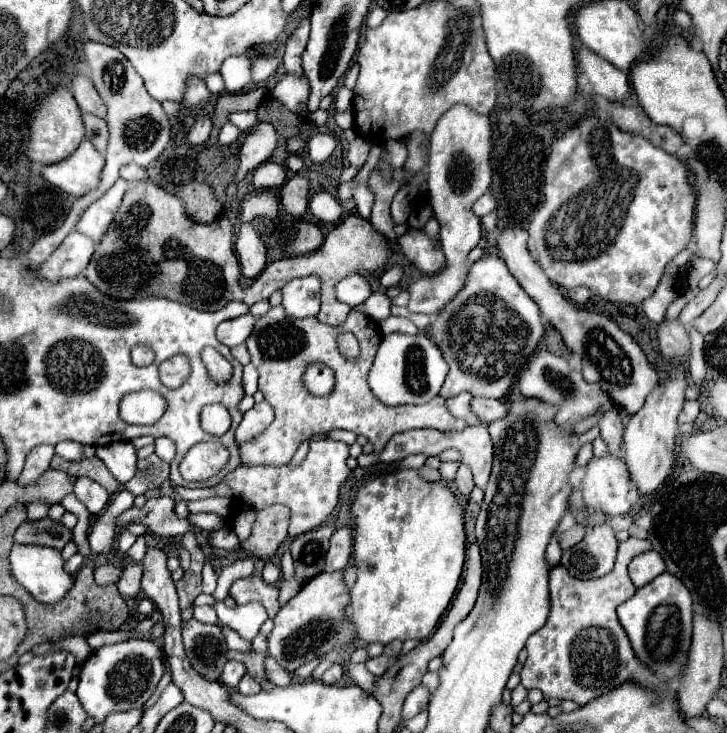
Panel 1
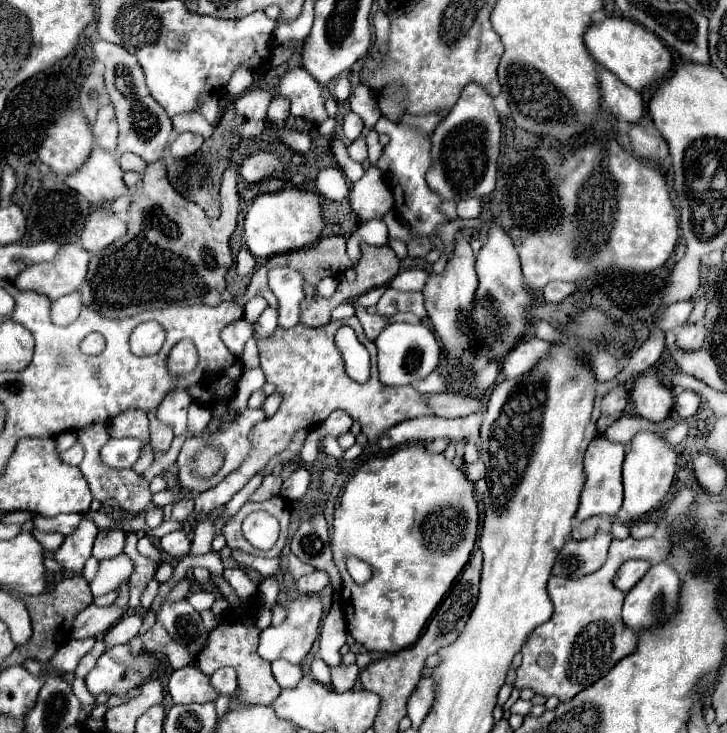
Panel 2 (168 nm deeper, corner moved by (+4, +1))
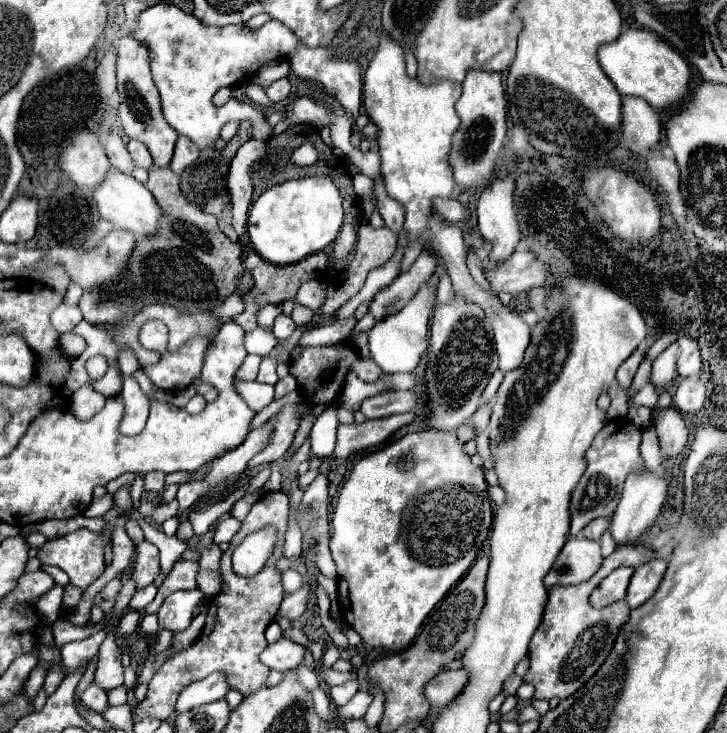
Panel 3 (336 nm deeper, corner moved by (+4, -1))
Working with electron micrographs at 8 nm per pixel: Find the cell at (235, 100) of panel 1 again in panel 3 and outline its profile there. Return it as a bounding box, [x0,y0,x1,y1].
[180,121,252,241]

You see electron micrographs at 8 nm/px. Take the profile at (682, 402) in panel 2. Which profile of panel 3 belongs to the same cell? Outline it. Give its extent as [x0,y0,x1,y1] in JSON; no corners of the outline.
[674,377,706,415]

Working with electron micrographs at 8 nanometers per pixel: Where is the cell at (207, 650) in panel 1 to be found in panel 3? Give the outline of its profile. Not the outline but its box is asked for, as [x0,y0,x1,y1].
[158,591,204,633]

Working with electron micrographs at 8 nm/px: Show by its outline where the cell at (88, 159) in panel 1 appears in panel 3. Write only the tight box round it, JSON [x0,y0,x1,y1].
[92,169,162,237]

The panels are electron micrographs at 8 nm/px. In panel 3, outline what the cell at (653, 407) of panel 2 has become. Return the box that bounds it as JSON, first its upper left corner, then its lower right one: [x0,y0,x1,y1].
[652,407,688,459]

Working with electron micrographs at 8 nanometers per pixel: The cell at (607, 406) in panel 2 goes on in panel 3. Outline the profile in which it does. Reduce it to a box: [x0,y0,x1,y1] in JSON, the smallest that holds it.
[616,349,646,393]

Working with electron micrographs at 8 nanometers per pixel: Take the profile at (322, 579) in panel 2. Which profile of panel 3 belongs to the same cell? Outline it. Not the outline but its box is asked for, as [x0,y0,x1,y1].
[280,583,312,621]

